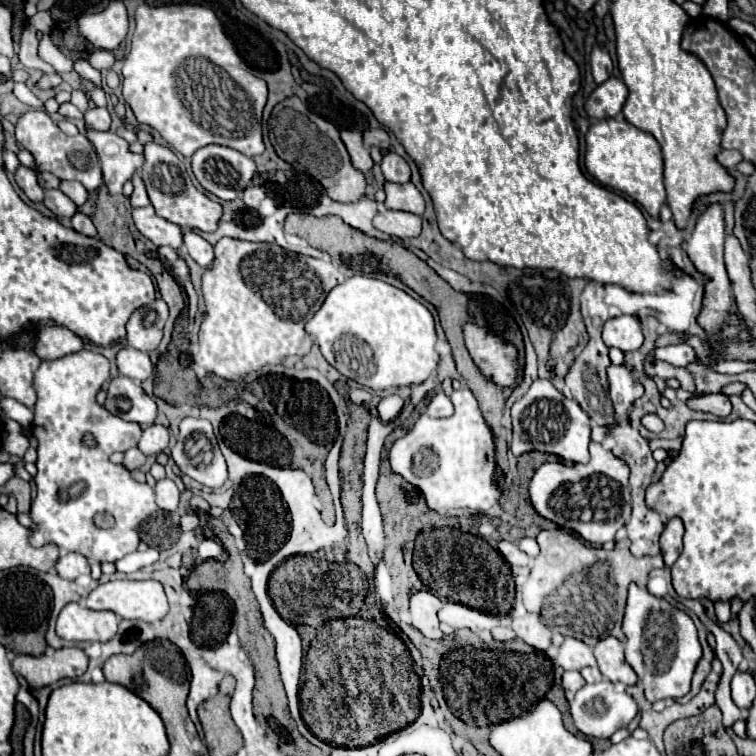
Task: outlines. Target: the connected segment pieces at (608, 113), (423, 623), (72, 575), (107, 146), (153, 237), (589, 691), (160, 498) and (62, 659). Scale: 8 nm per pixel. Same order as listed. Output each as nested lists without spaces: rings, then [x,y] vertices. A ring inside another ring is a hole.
[[[609,78],[603,84],[599,84],[587,98],[585,102],[585,112],[591,118],[613,118],[621,112],[625,100],[627,100],[627,86],[623,80],[619,78]]]
[[[415,592],[411,596],[411,624],[421,630],[427,638],[443,638],[443,632],[439,630],[437,610],[441,608],[441,600],[431,592]]]
[[[61,552],[55,570],[65,580],[75,580],[81,574],[91,574],[87,558],[81,554],[75,554],[75,552]]]
[[[85,124],[87,138],[93,142],[105,176],[105,186],[109,194],[121,194],[123,184],[131,180],[133,172],[143,166],[143,154],[129,152],[129,144],[119,138],[115,132],[99,132],[93,126]]]
[[[145,206],[145,208],[135,208],[133,210],[133,220],[137,230],[149,238],[155,246],[171,246],[175,250],[179,250],[183,246],[181,240],[181,228],[161,216],[155,214],[153,206]]]
[[[609,680],[597,684],[585,684],[571,702],[571,716],[575,726],[593,738],[609,738],[615,730],[627,728],[627,724],[637,716],[637,704],[627,692],[619,692]]]
[[[165,478],[159,480],[155,486],[155,494],[157,494],[157,506],[163,512],[177,512],[177,504],[179,504],[179,488],[175,486],[173,480]]]
[[[59,648],[43,656],[15,656],[13,670],[21,674],[31,688],[39,690],[61,678],[77,678],[87,670],[87,656],[81,648]]]

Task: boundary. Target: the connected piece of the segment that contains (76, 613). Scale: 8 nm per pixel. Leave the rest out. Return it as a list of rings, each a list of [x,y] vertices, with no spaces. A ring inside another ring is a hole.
[[[67,604],[57,618],[57,634],[73,642],[109,642],[117,634],[121,616],[89,610],[81,604]]]

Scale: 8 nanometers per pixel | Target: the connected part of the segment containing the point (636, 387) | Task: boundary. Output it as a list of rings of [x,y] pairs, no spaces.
[[[611,364],[607,368],[607,376],[609,376],[609,390],[611,390],[611,400],[615,406],[615,416],[619,420],[627,418],[627,410],[629,406],[643,396],[645,388],[639,382],[639,378],[635,376],[633,368],[629,368],[627,364]]]

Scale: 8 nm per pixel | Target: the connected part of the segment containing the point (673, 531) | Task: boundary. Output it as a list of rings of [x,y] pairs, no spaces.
[[[679,516],[671,518],[665,526],[665,532],[661,534],[661,550],[663,550],[663,558],[665,564],[671,568],[673,562],[679,558],[681,548],[683,548],[683,534],[685,534],[685,526],[683,520]]]

